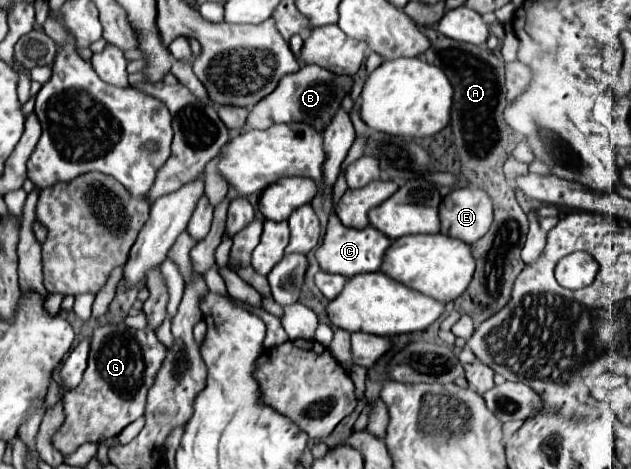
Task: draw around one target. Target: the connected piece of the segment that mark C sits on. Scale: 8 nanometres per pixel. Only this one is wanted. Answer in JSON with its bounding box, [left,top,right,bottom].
[315,214,391,278]

